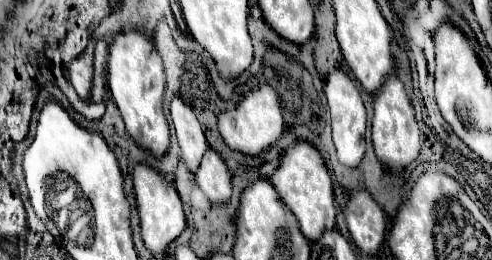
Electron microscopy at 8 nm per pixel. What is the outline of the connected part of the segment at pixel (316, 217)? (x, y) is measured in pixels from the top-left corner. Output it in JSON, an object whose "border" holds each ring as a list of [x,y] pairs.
{"border":[[[297,142],[289,150],[285,150],[279,168],[273,172],[269,180],[275,186],[281,200],[285,202],[285,206],[295,214],[305,238],[315,242],[317,238],[321,238],[325,230],[335,228],[337,208],[333,200],[333,184],[329,170],[325,168],[325,162],[315,146],[311,146],[309,142]]]}

